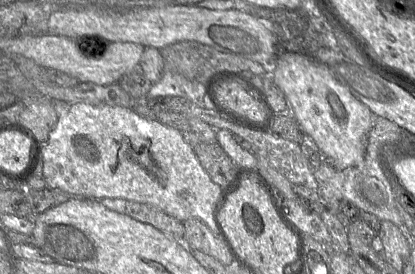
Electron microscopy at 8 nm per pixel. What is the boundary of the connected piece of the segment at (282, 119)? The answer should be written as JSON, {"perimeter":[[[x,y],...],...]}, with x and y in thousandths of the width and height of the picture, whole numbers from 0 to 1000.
{"perimeter":[[[682,197],[667,208],[653,288],[694,372],[694,412],[665,412],[655,485],[708,522],[725,518],[730,485],[747,496],[812,620],[855,609],[875,580],[901,416],[800,277],[786,237],[749,208]]]}

